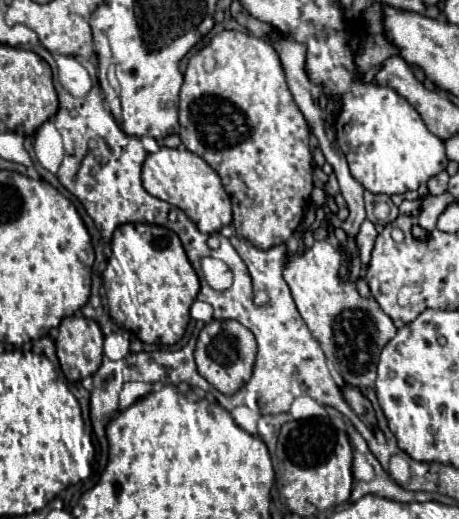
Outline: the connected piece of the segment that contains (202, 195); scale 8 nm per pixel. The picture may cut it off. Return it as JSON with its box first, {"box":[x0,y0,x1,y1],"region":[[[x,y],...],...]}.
{"box":[142,147,232,233],"region":[[[160,147],[160,151],[148,155],[142,167],[142,183],[150,195],[180,207],[202,233],[216,233],[232,223],[230,195],[224,191],[218,173],[186,147]]]}

